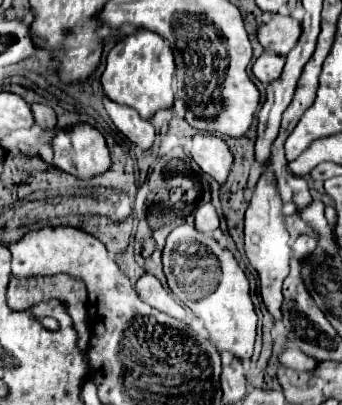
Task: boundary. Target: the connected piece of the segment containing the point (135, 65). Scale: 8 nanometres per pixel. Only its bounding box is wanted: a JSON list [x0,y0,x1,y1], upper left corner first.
[102,29,174,119]

